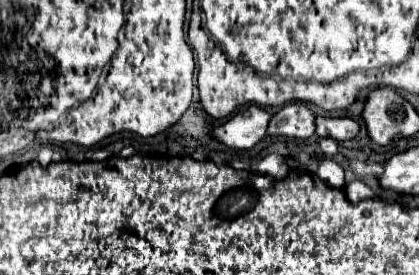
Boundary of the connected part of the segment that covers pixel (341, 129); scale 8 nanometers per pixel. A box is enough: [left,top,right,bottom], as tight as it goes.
[316,117,360,141]

